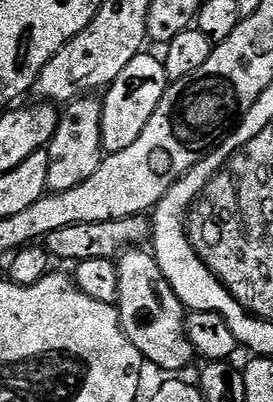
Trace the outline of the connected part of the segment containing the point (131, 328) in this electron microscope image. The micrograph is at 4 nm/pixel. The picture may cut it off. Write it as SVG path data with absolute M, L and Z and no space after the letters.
M129 249L119 256L116 268L118 301L115 308L120 313L120 324L126 337L151 366L153 363L164 371L172 371L168 373L180 373L197 358L197 353L184 327L185 305L174 293L170 281L166 281L155 254L148 249Z

